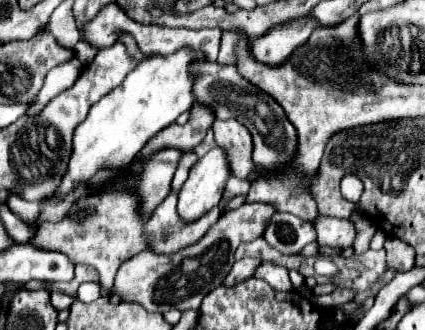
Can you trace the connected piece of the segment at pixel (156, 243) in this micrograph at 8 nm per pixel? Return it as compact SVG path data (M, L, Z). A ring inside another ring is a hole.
M171 192L147 220L147 236L151 236L151 252L155 254L175 254L197 240L201 240L207 230L217 222L219 208L203 214L199 220L185 222L177 214L177 192Z

